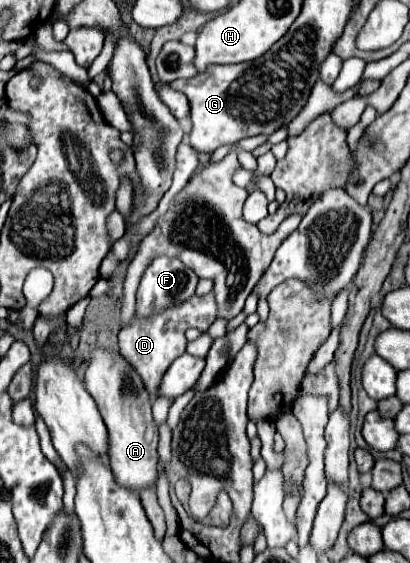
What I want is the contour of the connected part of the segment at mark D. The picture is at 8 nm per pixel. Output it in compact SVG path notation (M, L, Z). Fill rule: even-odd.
M211 291L203 297L191 295L191 299L179 303L179 305L167 307L167 311L149 315L149 319L133 317L131 323L119 331L119 351L141 375L151 397L155 397L155 391L157 391L159 381L163 377L163 371L167 371L167 367L179 355L185 353L185 345L187 345L185 331L189 327L197 327L199 331L207 331L211 327L211 323L217 319L217 313L219 311L217 311L217 303L215 303L215 295Z

